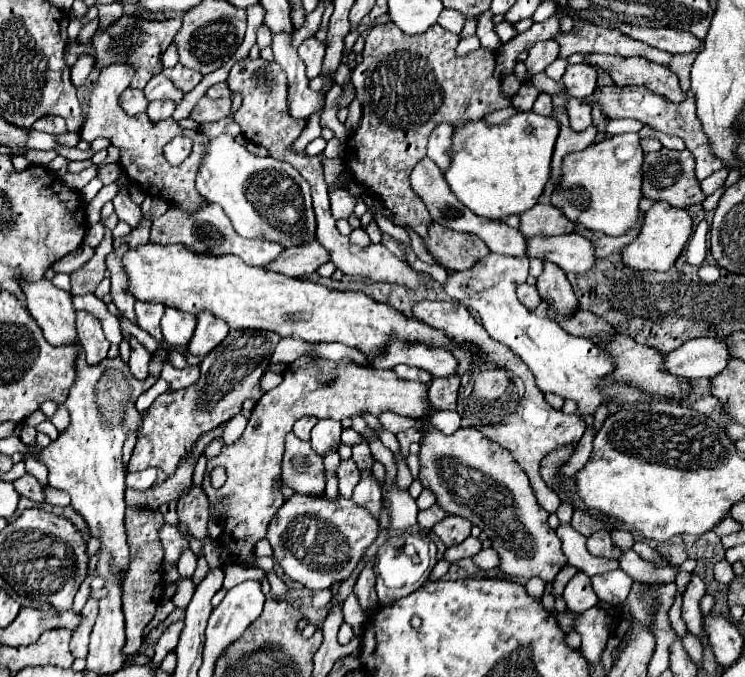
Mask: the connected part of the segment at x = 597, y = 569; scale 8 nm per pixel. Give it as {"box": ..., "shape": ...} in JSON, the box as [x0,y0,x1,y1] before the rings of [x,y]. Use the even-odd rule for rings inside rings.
{"box":[556,524,618,576],"shape":[[[560,524],[556,528],[556,534],[562,542],[562,552],[566,554],[568,562],[584,572],[586,576],[596,576],[596,574],[604,574],[610,570],[618,568],[618,560],[610,560],[610,558],[596,558],[588,552],[586,548],[586,536],[582,536],[580,532],[576,532],[570,524]]]}

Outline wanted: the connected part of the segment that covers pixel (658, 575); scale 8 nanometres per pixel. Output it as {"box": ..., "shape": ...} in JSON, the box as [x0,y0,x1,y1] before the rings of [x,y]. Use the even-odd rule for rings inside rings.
{"box":[619,549,676,583],"shape":[[[630,549],[623,552],[619,565],[634,581],[674,583],[676,571],[672,566],[656,567],[652,562],[643,560]]]}

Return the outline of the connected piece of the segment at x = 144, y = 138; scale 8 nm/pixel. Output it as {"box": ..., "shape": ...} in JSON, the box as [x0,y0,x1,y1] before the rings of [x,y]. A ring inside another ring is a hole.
{"box":[80,64,208,214],"shape":[[[118,64],[118,66],[108,66],[106,70],[100,72],[98,82],[92,88],[90,94],[90,104],[88,104],[88,112],[86,112],[86,122],[80,130],[80,138],[86,142],[92,142],[98,136],[104,136],[110,140],[112,146],[116,146],[120,150],[120,170],[122,174],[126,174],[126,178],[136,184],[138,188],[142,188],[146,194],[152,196],[160,196],[170,204],[180,206],[182,210],[186,210],[188,214],[194,214],[200,210],[200,206],[206,202],[194,188],[194,180],[196,180],[196,170],[198,170],[198,162],[202,156],[202,150],[206,150],[206,142],[208,136],[202,134],[200,130],[182,130],[174,118],[166,118],[158,124],[150,124],[146,112],[136,116],[128,116],[120,104],[118,104],[118,96],[124,92],[124,88],[130,86],[130,78],[134,76],[134,70],[130,70],[130,66],[126,64]],[[174,136],[190,136],[194,146],[190,156],[180,164],[180,166],[170,166],[162,154],[162,148],[174,138]]]}

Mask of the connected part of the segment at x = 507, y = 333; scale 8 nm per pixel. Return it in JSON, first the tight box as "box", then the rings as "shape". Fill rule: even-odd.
{"box":[444,254,614,416],"shape":[[[488,254],[464,272],[450,272],[444,282],[444,292],[454,300],[472,308],[482,318],[486,332],[514,350],[516,356],[530,368],[542,392],[552,392],[578,402],[580,416],[594,416],[598,406],[610,406],[604,396],[604,378],[614,370],[614,360],[598,344],[568,334],[554,320],[540,320],[516,298],[516,288],[528,278],[528,258]]]}

